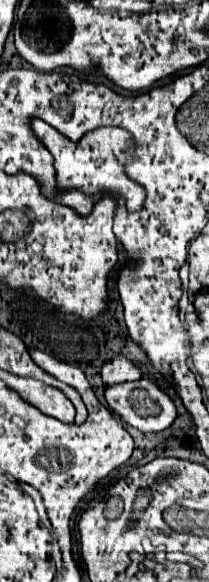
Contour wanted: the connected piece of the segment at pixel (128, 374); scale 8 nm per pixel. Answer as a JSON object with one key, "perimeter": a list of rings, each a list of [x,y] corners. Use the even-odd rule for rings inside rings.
{"perimeter":[[[113,358],[109,360],[103,370],[103,384],[105,386],[113,386],[113,384],[123,384],[123,382],[133,382],[141,378],[141,372],[135,368],[135,364],[127,358]]]}

